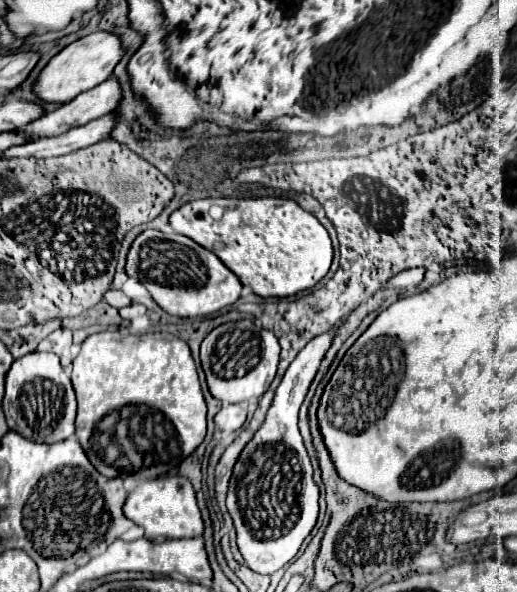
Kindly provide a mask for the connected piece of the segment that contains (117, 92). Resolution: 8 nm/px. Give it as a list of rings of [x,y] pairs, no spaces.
[[[111,75],[95,89],[77,95],[73,101],[65,103],[57,111],[43,115],[43,119],[37,119],[37,123],[29,123],[21,131],[25,135],[35,135],[35,137],[55,137],[67,133],[73,127],[79,127],[83,123],[89,123],[115,111],[121,99],[123,99],[121,85],[115,79],[115,75]]]

